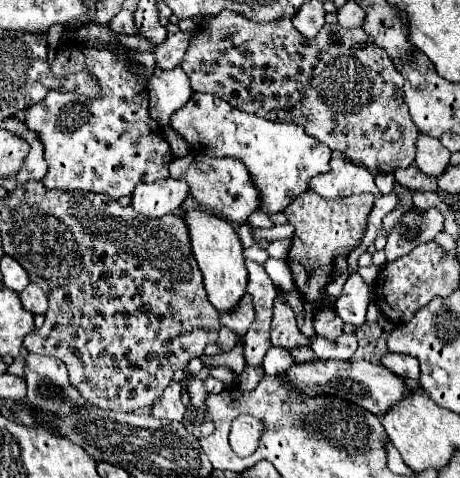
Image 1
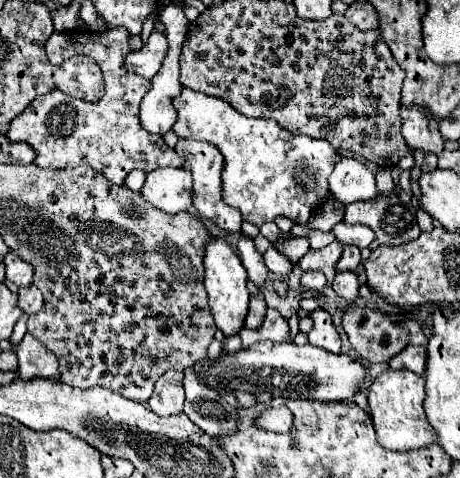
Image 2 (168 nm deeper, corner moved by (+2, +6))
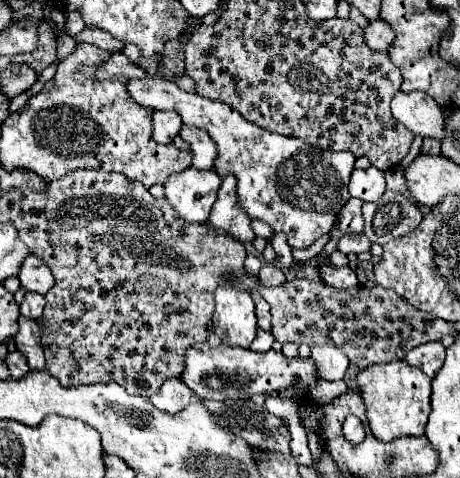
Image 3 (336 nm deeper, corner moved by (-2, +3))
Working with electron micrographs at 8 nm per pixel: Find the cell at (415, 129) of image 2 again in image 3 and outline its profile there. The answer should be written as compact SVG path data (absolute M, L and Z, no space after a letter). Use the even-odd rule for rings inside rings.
M396 92L392 114L412 134L440 142L444 140L444 112L426 92Z

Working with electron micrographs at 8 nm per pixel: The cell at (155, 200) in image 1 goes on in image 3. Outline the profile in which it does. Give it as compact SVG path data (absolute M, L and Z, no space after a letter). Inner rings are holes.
M186 168L184 172L172 174L164 184L164 194L170 206L188 222L206 222L216 202L216 192L222 180L216 172L200 172Z

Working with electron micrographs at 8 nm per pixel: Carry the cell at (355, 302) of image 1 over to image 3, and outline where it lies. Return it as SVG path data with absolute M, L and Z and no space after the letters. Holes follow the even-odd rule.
M326 260L326 264L320 268L320 274L322 274L322 278L324 278L324 282L328 286L334 286L338 290L348 290L348 288L358 286L356 272L350 266L346 266L346 268L332 268L330 260Z

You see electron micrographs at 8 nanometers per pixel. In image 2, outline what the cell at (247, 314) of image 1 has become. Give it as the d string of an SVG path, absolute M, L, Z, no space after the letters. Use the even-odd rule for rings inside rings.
M248 281L248 291L250 291L250 309L248 309L248 315L246 315L246 327L248 329L258 329L264 321L264 315L266 315L264 295L250 281Z

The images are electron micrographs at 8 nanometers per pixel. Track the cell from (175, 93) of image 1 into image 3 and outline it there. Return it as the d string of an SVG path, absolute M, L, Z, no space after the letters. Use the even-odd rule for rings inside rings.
M154 110L152 112L152 136L158 144L170 144L172 138L178 134L182 126L182 120L180 120L180 114L170 110L170 112L164 112L164 110Z

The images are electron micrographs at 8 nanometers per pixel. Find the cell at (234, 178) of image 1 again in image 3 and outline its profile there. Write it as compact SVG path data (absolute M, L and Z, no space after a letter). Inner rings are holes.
M184 128L182 140L190 146L190 152L194 154L194 160L192 160L194 168L198 168L198 170L212 170L214 168L218 148L204 130Z

